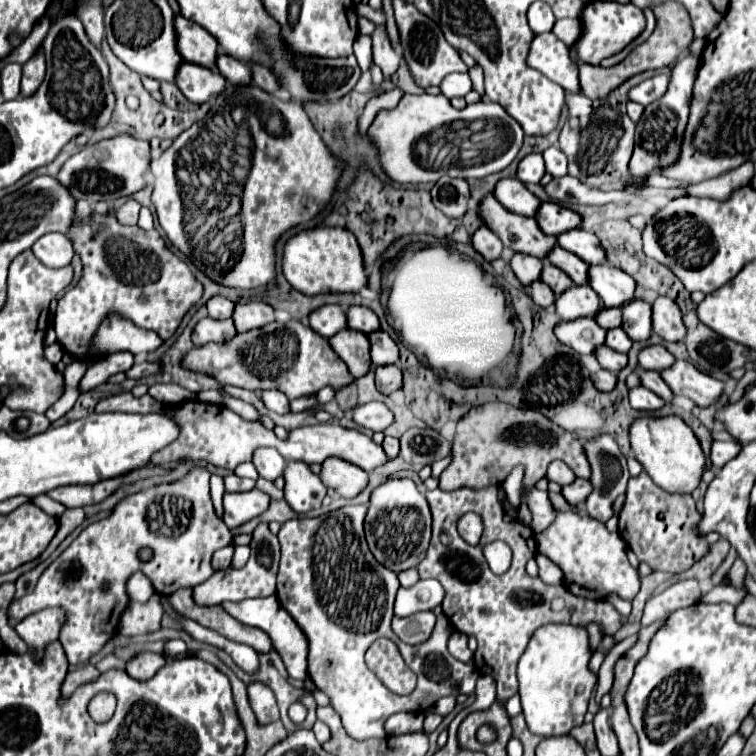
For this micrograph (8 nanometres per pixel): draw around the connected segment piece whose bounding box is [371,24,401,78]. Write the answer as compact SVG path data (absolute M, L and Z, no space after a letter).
M381 24L375 28L375 32L371 34L373 38L373 60L375 64L383 70L383 76L389 78L397 68L399 68L399 54L393 50L389 34L387 34L387 26Z

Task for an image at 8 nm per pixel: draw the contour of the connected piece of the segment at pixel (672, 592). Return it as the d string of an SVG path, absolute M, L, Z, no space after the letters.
M697 580L677 582L647 602L641 624L649 626L653 622L667 620L675 610L687 608L687 606L699 602L699 598L701 598L701 590L699 590Z

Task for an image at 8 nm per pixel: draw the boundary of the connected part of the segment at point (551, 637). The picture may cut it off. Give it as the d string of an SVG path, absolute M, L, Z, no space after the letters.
M547 624L535 632L517 668L523 716L533 734L549 738L569 734L569 730L583 724L591 694L597 686L597 674L589 668L591 656L593 648L583 626Z

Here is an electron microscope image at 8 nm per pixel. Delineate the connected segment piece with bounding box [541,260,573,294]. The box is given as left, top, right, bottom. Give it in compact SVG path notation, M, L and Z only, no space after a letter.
M543 260L543 276L541 276L541 280L555 292L555 294L563 294L567 288L571 288L573 286L573 282L571 282L571 278L563 272L563 270L559 270L559 268L555 268L551 262L547 262L547 260Z

